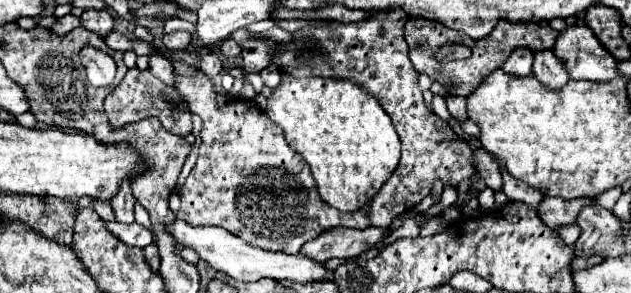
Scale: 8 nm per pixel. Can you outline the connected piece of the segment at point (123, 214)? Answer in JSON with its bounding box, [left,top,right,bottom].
[110,183,136,223]

